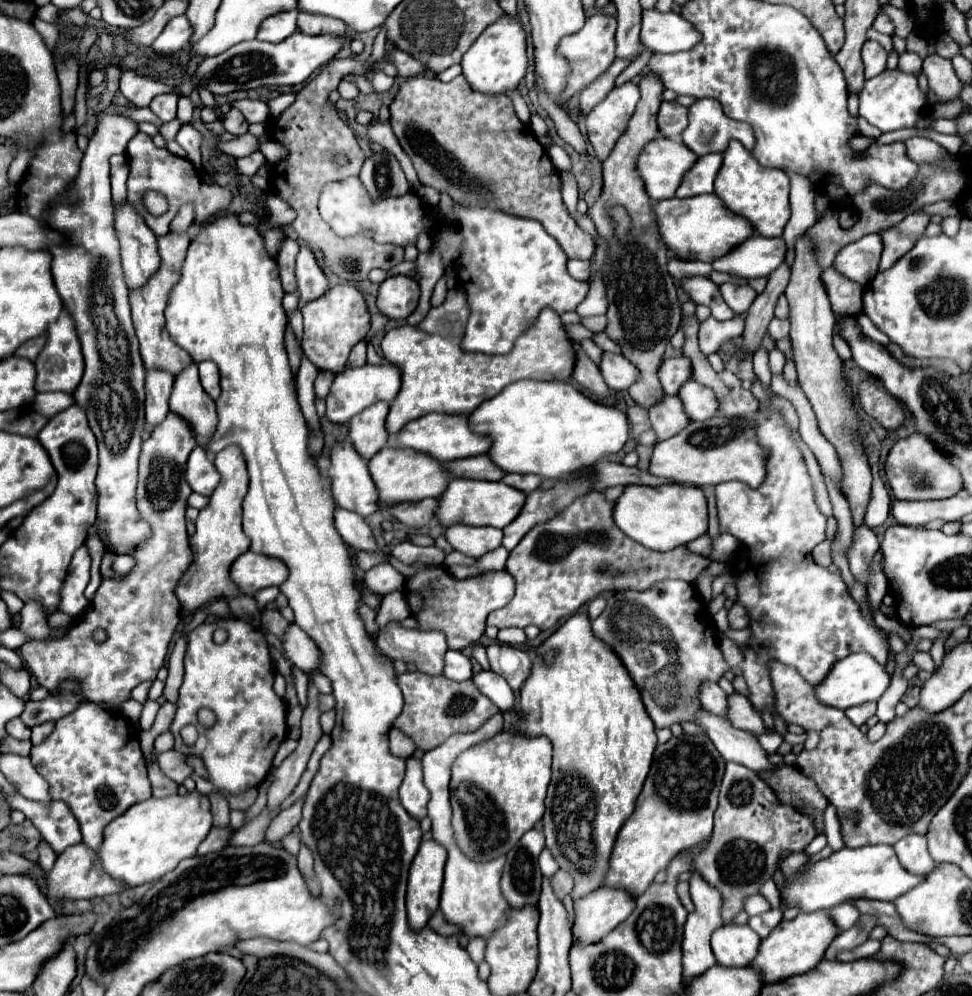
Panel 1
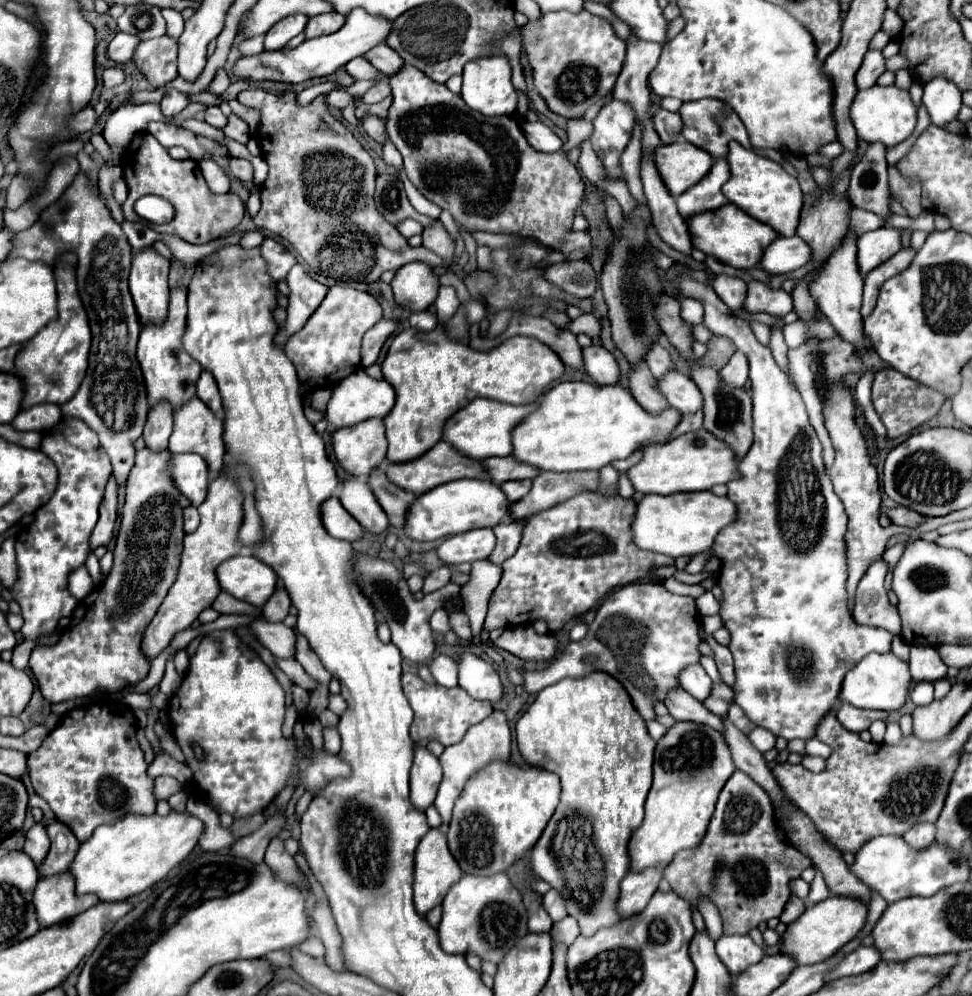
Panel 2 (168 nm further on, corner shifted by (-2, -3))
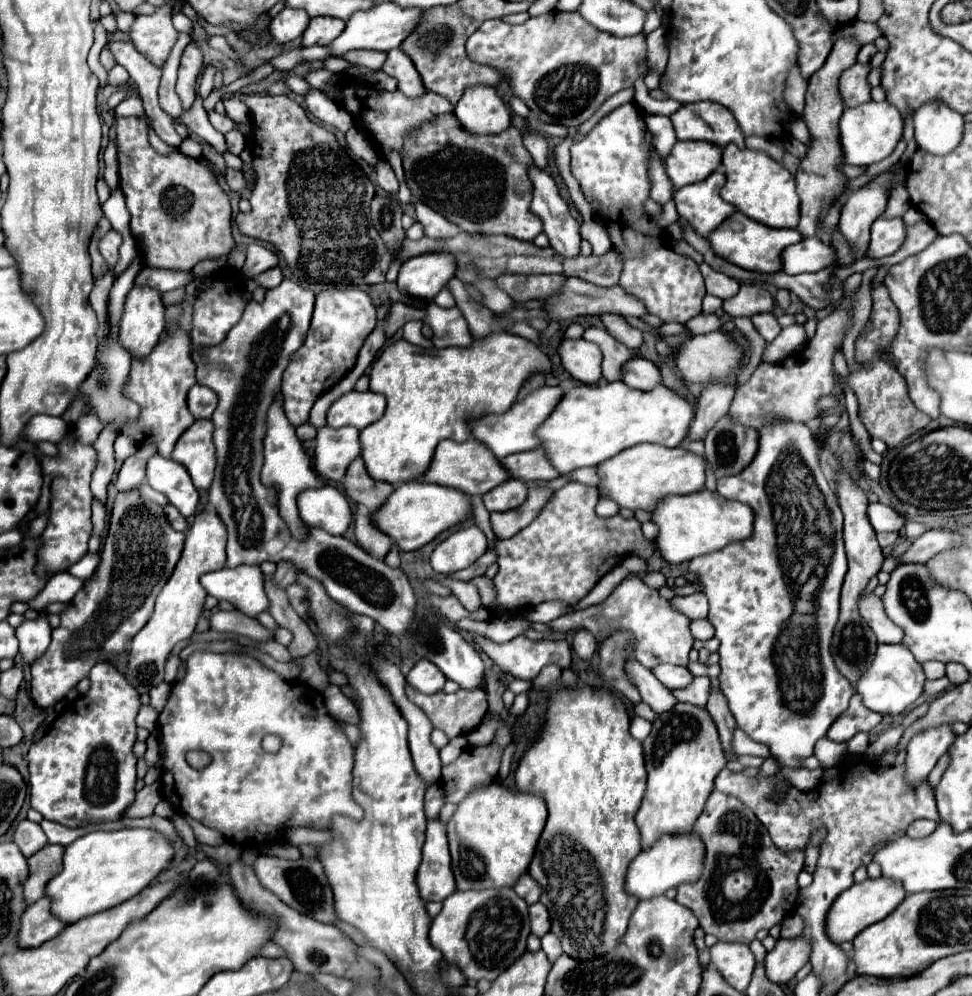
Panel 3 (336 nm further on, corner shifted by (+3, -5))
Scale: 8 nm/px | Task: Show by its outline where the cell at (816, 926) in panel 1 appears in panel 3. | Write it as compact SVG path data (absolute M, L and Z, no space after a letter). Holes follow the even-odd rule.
M884 877L854 883L850 889L840 893L840 897L834 901L834 905L828 911L828 919L826 919L828 937L838 945L844 941L852 941L862 929L888 917L904 901L906 895L908 893L900 887L900 883L892 883L892 879L884 879Z

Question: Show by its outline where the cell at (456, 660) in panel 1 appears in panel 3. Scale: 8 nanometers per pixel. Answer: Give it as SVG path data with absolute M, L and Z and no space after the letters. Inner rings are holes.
M420 659L406 675L406 681L408 681L408 685L412 685L414 689L418 689L422 693L438 693L438 691L442 691L446 677L436 665L428 663L428 659Z

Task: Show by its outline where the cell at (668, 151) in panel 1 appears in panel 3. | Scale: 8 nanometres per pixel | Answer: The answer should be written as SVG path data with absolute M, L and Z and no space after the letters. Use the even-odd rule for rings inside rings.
M678 141L666 159L666 173L676 189L698 183L722 165L722 149L714 143Z

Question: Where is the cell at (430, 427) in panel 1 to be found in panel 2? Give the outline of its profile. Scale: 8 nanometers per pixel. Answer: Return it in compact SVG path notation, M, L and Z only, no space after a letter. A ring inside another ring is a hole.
M473 399L467 407L459 409L453 417L443 423L441 441L449 443L455 451L469 459L487 459L487 457L505 457L511 453L511 429L527 413L537 407L533 405L507 405L491 399Z

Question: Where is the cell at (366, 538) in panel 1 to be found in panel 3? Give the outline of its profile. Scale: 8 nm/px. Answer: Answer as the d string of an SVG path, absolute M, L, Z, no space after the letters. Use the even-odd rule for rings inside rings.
M332 485L312 487L298 495L300 519L312 527L320 527L330 535L344 535L352 521L346 497Z

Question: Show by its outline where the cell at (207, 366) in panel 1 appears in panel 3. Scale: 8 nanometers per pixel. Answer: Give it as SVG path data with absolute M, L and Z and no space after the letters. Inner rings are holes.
M194 385L188 391L188 409L194 415L194 419L210 419L216 409L216 403L216 393L204 385Z

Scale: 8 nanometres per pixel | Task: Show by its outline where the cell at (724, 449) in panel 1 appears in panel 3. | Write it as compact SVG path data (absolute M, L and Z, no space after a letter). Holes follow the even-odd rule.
M634 445L598 465L598 493L616 501L624 509L652 513L656 503L668 495L688 495L704 489L704 459L682 449L662 445Z

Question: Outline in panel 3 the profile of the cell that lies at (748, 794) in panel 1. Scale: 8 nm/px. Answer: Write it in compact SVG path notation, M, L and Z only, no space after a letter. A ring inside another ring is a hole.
M712 791L692 831L698 837L702 837L706 845L706 867L698 883L688 883L678 887L676 901L692 909L692 913L700 921L700 927L706 933L714 935L718 941L750 945L750 941L756 937L758 931L780 925L784 917L796 911L796 895L798 895L796 877L804 869L804 853L786 853L778 849L772 843L766 827L756 819L756 815L742 801Z

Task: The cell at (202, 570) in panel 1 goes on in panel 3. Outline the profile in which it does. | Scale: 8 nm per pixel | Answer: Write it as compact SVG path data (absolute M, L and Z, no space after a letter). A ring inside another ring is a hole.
M206 509L194 517L194 525L188 531L182 557L172 577L156 597L156 607L150 621L132 639L126 679L140 695L148 693L152 687L164 681L164 663L168 655L180 641L186 641L194 635L198 615L202 613L206 599L206 591L200 585L200 575L222 569L224 565L226 565L226 527L212 509Z

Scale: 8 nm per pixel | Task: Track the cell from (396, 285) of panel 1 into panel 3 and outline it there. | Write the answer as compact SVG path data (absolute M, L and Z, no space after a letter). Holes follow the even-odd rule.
M438 251L432 255L418 255L416 259L404 261L398 275L398 289L402 293L434 299L440 289L454 277L456 259L448 251Z

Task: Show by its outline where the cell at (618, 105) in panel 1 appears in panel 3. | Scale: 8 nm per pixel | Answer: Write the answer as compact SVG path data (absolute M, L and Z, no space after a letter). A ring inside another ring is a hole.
M634 103L620 105L596 123L582 141L572 145L570 171L580 185L584 199L598 205L598 219L608 231L614 251L622 259L620 287L640 299L646 311L660 317L664 323L686 323L702 311L702 299L706 295L704 279L696 261L678 255L664 245L660 239L664 229L658 227L644 209L644 201L652 187L648 179L650 149L644 137L646 123L638 107Z

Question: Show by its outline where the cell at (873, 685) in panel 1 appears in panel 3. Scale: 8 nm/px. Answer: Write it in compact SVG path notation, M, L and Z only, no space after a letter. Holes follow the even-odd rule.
M878 645L876 659L868 671L860 677L856 683L856 691L862 695L862 701L868 709L882 713L882 715L898 715L904 713L920 695L924 689L926 675L922 671L922 665L914 659L914 655L904 645Z

